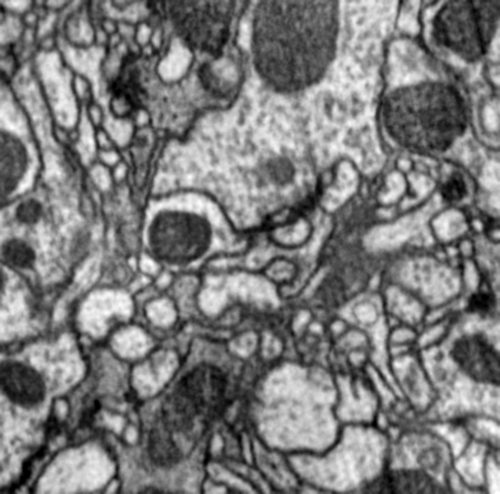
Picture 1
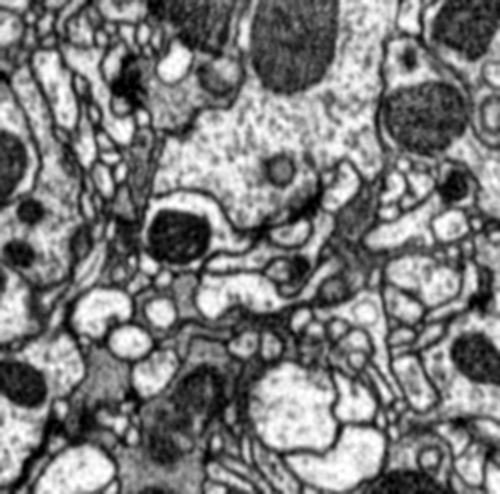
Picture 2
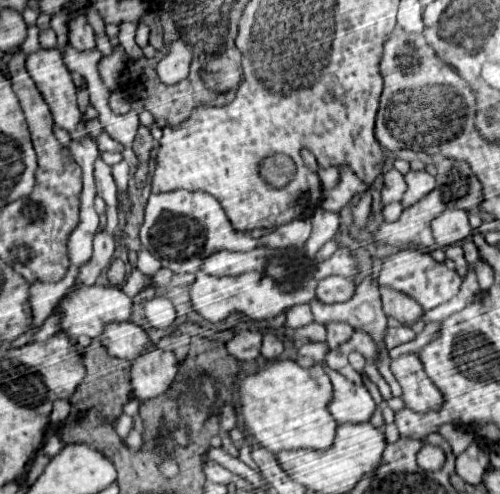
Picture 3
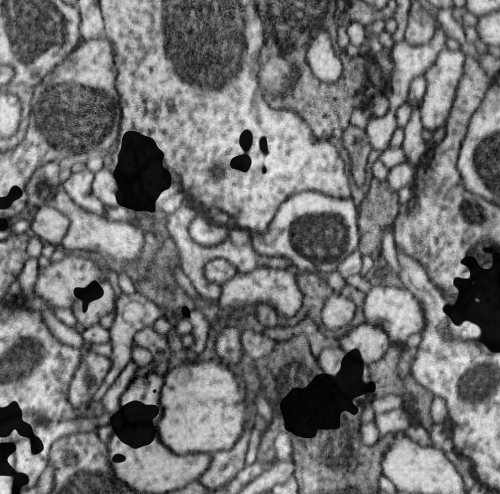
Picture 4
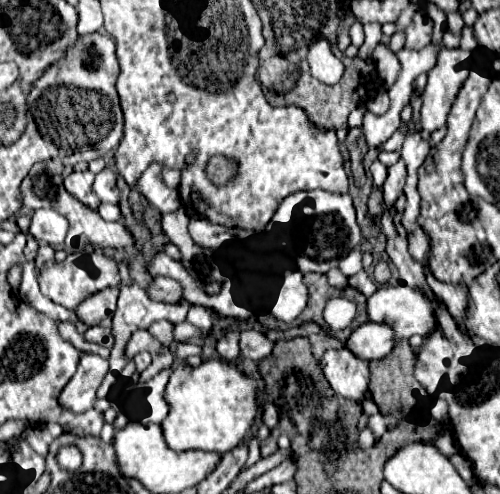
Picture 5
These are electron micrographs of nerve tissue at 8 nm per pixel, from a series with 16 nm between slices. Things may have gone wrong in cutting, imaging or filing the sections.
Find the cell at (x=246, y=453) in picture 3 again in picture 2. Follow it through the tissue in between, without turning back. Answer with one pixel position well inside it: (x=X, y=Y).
(x=245, y=446)

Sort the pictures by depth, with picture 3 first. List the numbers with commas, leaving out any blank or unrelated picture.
3, 5, 2, 1, 4

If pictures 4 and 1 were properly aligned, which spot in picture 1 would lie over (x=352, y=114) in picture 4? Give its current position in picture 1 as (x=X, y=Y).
(x=147, y=114)

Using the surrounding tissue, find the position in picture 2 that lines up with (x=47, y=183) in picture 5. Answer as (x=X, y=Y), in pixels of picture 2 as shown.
(x=452, y=183)

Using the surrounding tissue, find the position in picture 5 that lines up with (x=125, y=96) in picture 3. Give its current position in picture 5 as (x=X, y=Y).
(x=374, y=96)

